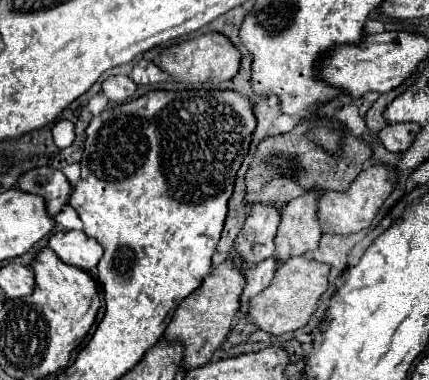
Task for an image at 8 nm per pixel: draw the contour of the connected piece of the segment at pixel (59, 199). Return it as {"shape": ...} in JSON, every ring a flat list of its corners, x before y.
{"shape":[[38,166,20,174,16,188,28,194,42,196,46,202,46,212,50,216,56,216,62,210,72,190,62,170,56,170,50,166]]}

